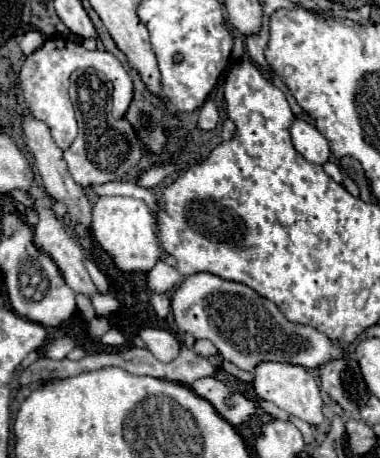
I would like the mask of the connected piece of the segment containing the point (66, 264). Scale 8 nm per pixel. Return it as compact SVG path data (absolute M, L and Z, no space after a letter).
M35 175L35 179L33 179L33 183L31 183L31 187L27 189L27 195L33 199L33 211L39 215L39 223L35 225L33 243L35 243L43 253L47 253L47 255L53 259L53 263L59 267L59 271L61 271L65 283L67 283L75 293L83 293L83 295L89 297L89 295L95 293L97 289L95 289L93 281L89 281L89 273L87 273L87 269L85 269L85 265L83 265L83 249L81 249L81 245L77 243L77 239L67 231L67 227L63 225L63 221L53 213L53 209L51 209L53 201L51 201L51 197L45 193L45 189L41 187L37 175Z

